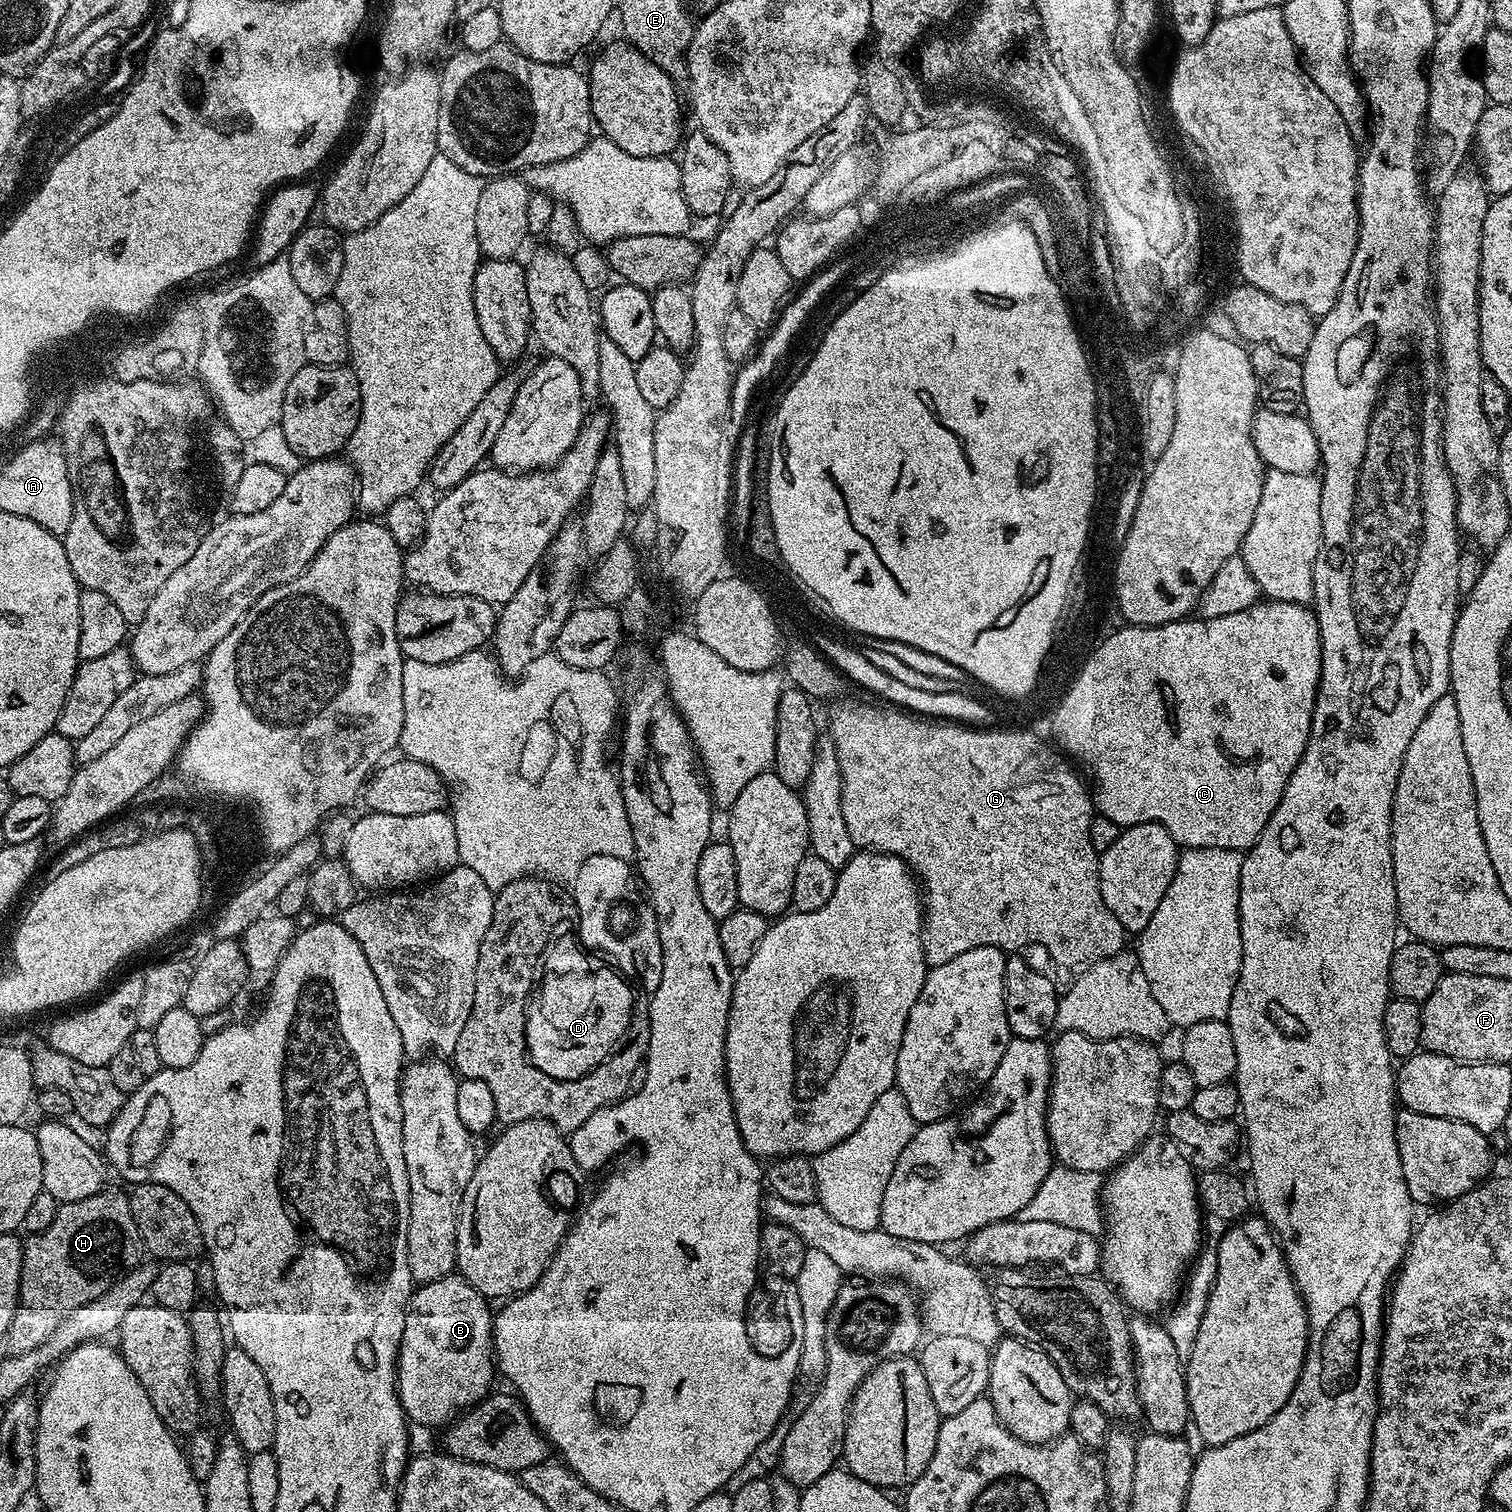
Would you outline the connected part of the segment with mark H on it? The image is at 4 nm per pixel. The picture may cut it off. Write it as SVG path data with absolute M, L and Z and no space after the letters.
M102 1190L82 1202L60 1204L46 1230L23 1241L20 1302L34 1310L67 1314L98 1298L114 1278L141 1263L142 1245L125 1193Z

